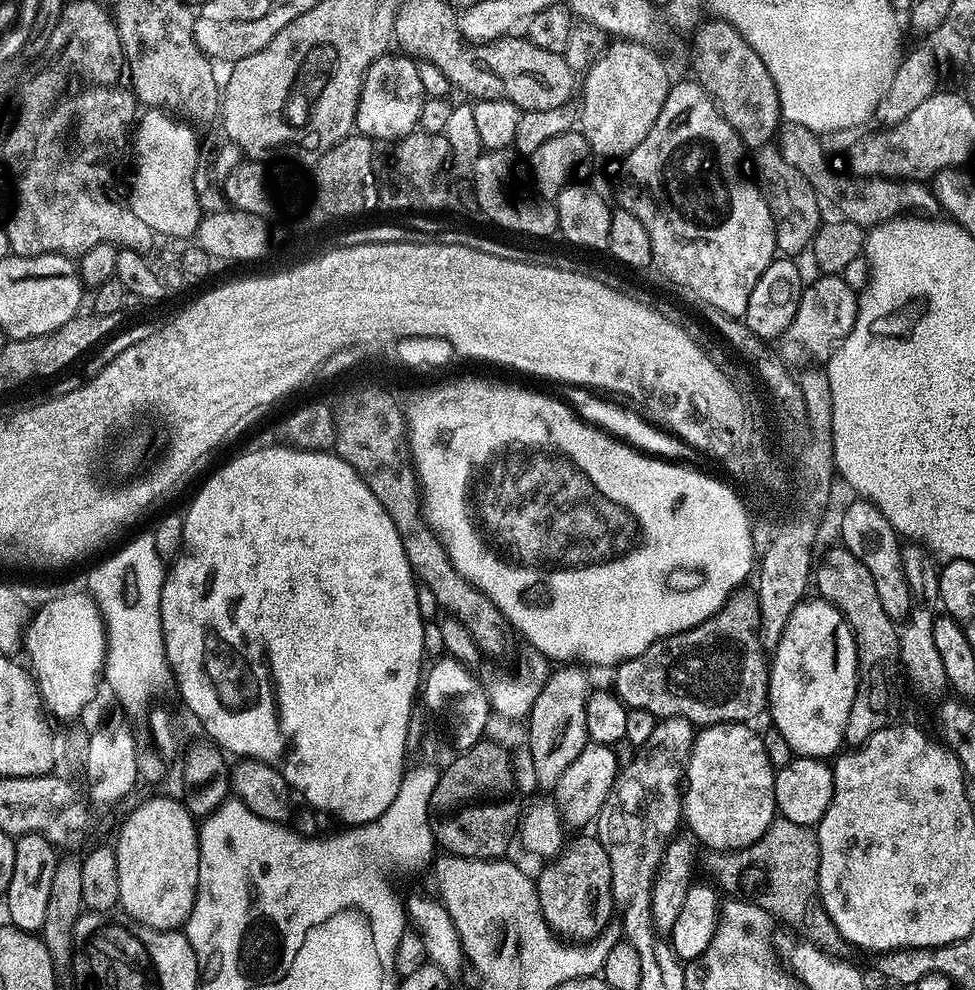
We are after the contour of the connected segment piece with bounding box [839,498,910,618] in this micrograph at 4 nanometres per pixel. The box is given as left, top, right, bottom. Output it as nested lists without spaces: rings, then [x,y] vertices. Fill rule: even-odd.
[[[856,498],[853,501],[853,504],[845,506],[844,513],[840,516],[839,543],[847,548],[850,554],[854,554],[854,558],[858,558],[858,562],[862,562],[862,566],[866,566],[866,570],[870,570],[870,578],[874,578],[874,586],[878,589],[878,599],[882,601],[882,610],[886,610],[886,614],[890,617],[901,617],[910,608],[910,603],[908,604],[908,588],[910,588],[910,584],[905,577],[904,567],[900,558],[901,537],[896,529],[890,526],[890,522],[884,517],[882,510],[875,508],[869,500]]]

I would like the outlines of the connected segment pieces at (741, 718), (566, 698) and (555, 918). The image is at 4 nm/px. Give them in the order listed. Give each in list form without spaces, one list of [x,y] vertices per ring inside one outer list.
[[[755,595],[739,596],[729,599],[724,607],[706,618],[706,622],[685,632],[662,638],[651,644],[642,654],[615,665],[614,695],[622,701],[625,708],[646,710],[657,718],[680,716],[694,726],[748,722],[751,721],[751,716],[763,713],[768,703],[769,667],[758,637],[760,611]]]
[[[580,666],[557,668],[560,669],[550,673],[545,684],[541,683],[537,687],[537,697],[534,698],[533,708],[526,719],[526,752],[534,762],[536,784],[548,790],[555,789],[562,774],[566,774],[570,767],[570,762],[574,762],[574,758],[578,758],[578,754],[582,754],[582,750],[590,742],[586,726],[586,702],[590,695],[590,687],[588,688],[588,676],[583,672],[585,669]]]
[[[589,838],[571,844],[536,880],[542,914],[553,932],[564,938],[591,938],[613,919],[612,871],[610,858],[599,840]]]

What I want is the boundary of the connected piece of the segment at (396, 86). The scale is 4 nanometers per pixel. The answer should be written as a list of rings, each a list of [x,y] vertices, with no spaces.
[[[407,54],[392,55],[378,57],[364,75],[364,85],[356,111],[355,131],[361,136],[370,137],[374,142],[399,142],[411,132],[417,131],[426,99],[422,90],[422,78],[418,78],[420,64]]]

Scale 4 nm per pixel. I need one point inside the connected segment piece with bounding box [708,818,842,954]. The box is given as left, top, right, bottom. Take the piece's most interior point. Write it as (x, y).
(781, 872)

